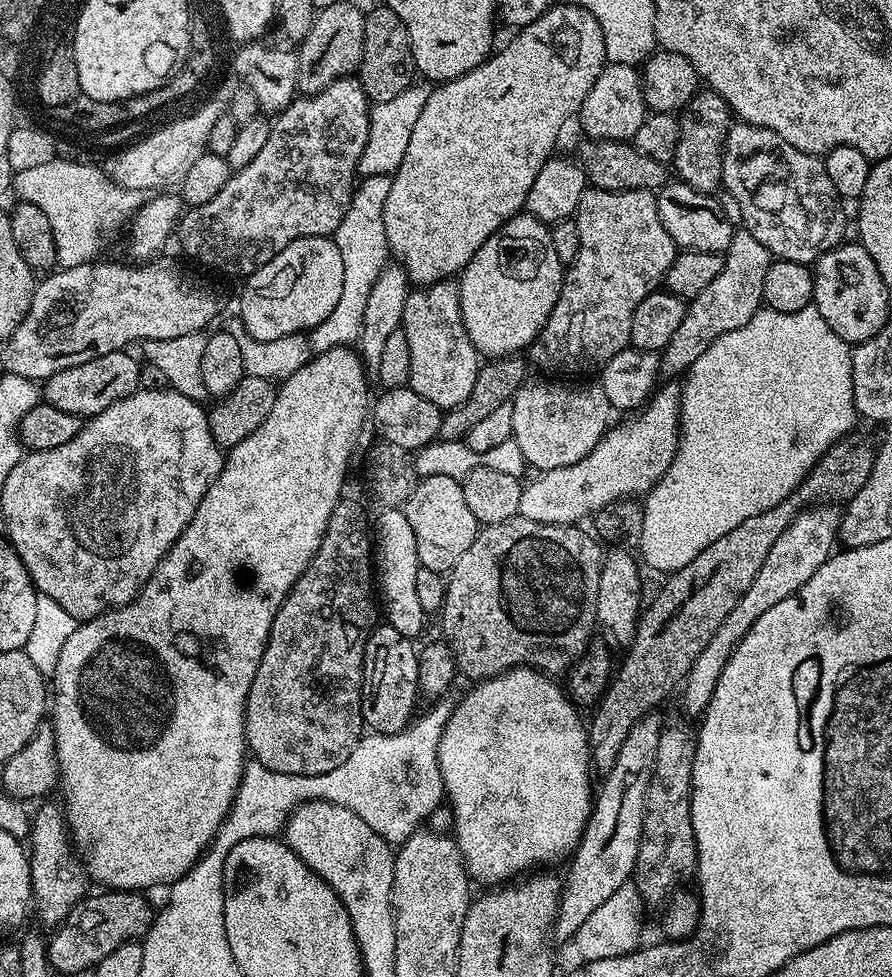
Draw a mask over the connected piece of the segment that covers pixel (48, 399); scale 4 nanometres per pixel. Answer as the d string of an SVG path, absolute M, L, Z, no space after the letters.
M123 350L102 354L92 361L82 362L81 365L70 366L69 369L59 370L58 373L43 381L43 403L54 406L58 410L66 410L66 414L74 414L81 418L91 418L102 414L106 406L114 406L122 398L134 394L141 387L141 361Z

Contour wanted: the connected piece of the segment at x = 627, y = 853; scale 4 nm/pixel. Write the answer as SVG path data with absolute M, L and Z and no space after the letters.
M653 710L647 716L642 717L637 724L626 734L626 742L622 750L618 750L618 758L614 758L614 766L603 777L604 785L599 785L594 796L592 816L588 819L588 825L584 827L584 833L580 839L580 845L570 857L572 865L568 868L568 877L565 875L560 890L560 901L556 911L554 936L560 940L571 941L577 930L618 890L618 886L629 883L636 871L636 859L638 858L638 846L642 842L642 830L644 829L644 812L648 808L646 802L646 790L652 781L652 759L656 757L660 732L666 726L665 721L660 721L659 711Z

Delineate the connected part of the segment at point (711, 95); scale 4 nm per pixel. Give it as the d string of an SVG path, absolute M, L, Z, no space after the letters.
M701 90L679 113L680 137L671 167L683 183L694 190L716 194L724 183L724 143L734 123L733 113L726 101L711 90Z

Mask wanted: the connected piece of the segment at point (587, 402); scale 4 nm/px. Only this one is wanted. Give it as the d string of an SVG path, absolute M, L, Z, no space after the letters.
M537 377L525 379L511 401L514 406L513 439L520 446L523 458L529 467L536 467L536 470L540 472L565 468L566 465L573 465L574 462L588 456L604 436L611 423L609 420L612 409L609 406L609 399L606 398L606 392L596 382L586 386L582 384L568 386L558 384L552 381L555 380L552 378Z

